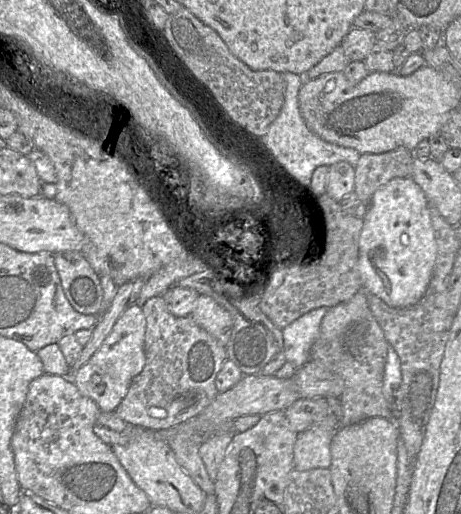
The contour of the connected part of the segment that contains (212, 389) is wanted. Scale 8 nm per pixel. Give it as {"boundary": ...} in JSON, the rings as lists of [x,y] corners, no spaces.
{"boundary":[[[162,296],[146,300],[141,307],[146,319],[146,363],[114,413],[136,427],[162,430],[198,416],[213,401],[218,394],[216,376],[227,360],[226,348],[190,316],[171,314]]]}

